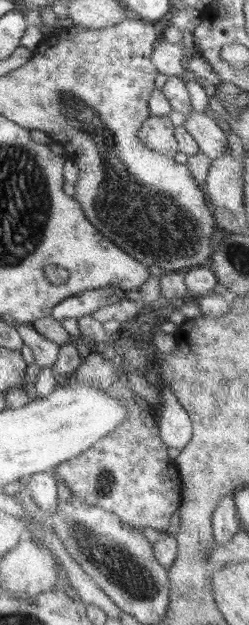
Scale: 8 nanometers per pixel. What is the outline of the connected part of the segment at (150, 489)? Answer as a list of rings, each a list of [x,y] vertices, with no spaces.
[[[134,342],[125,352],[120,352],[119,358],[114,359],[117,371],[112,381],[118,374],[123,375],[121,380],[115,380],[105,388],[101,384],[97,386],[126,405],[127,419],[115,428],[115,433],[109,433],[109,437],[103,437],[103,441],[95,443],[93,449],[55,467],[54,473],[58,481],[69,487],[73,496],[86,504],[116,513],[124,524],[138,530],[152,527],[165,532],[173,513],[182,505],[182,481],[177,466],[169,457],[168,447],[161,439],[154,409],[150,406],[142,410],[140,404],[135,403],[135,392],[127,381],[128,371],[136,371],[138,375],[148,373],[145,370],[145,348],[144,344]]]

